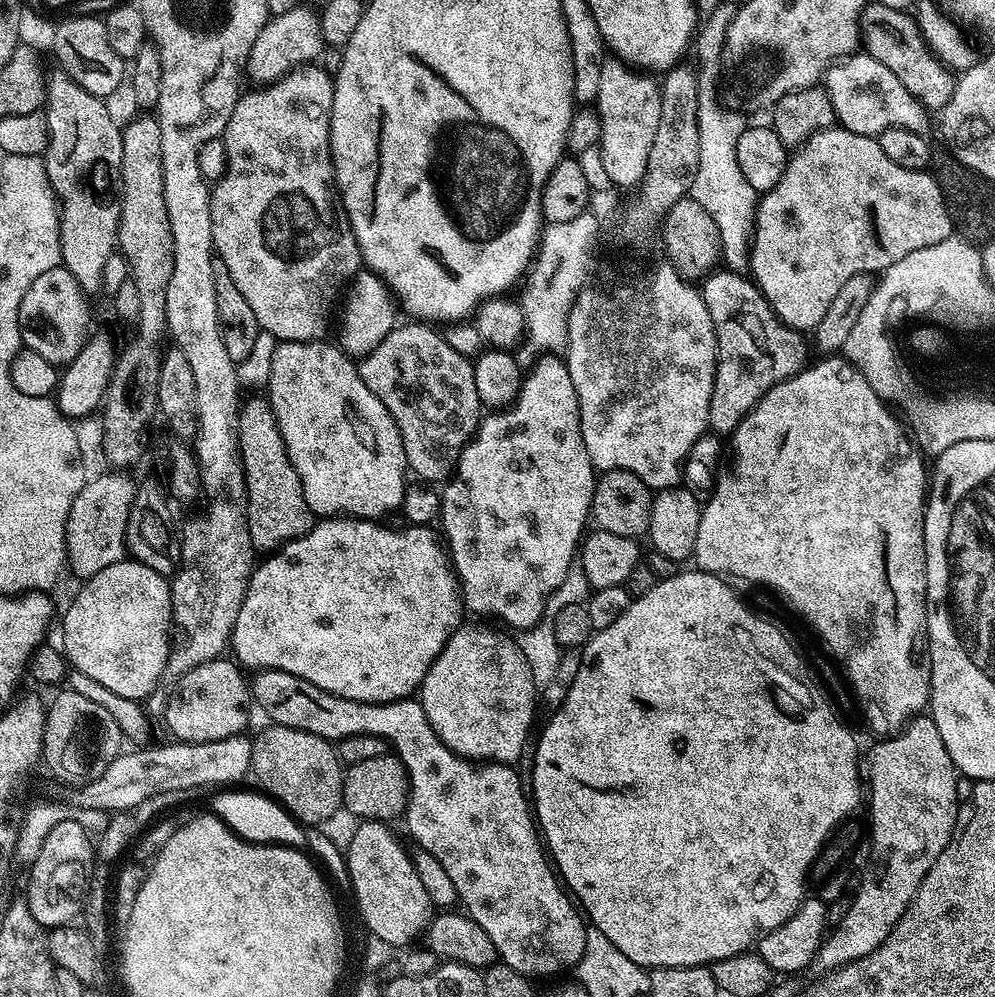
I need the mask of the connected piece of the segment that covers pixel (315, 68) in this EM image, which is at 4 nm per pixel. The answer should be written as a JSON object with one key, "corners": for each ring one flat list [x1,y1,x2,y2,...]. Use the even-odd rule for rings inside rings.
{"corners":[[319,63,302,64,298,68,285,73,279,79,256,86,253,92,245,91,237,100,230,114,230,122,224,127,223,142,227,168,223,176,210,188,210,222,212,223,212,247,215,255,230,270,230,278,238,290,242,290,242,298,250,302,254,310,254,318,258,318,261,329,275,336,277,341,285,340,318,340,328,328,328,311,332,303,341,295,342,289,361,271,362,261,360,247,354,238,354,230,348,221,348,213,338,199,336,171,332,165,332,147,330,146,330,118,334,102,334,76,322,68]]}

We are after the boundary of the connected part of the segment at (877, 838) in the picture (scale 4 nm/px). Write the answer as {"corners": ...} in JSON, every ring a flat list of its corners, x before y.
{"corners":[[921,714,911,720,908,721,906,727,897,732,894,736,889,736,887,738,880,738,875,741,877,744,873,746,872,749,868,752,868,768,866,764,866,784,872,787,872,853,868,856,868,869,864,872,864,877,860,880,860,885,857,886,856,892,854,891,854,895,852,896,852,905,850,906,850,911,846,913,846,918,842,918,842,922,838,922,834,927,825,935,824,942,821,944,820,949,816,952,816,958,814,961,814,968,817,968,817,973,823,974,825,972,831,972,834,968,841,968,844,964,849,964,850,962,854,962,858,958,862,958,866,954,870,954,874,950,878,950,878,946,882,946,882,942,886,942,886,938,889,934,894,930,894,926,897,922,902,918,902,914,905,910,910,906,910,902,914,898,914,894,918,890,918,886,922,882,922,878,926,878,926,874,930,870,930,866,934,866,934,862,938,862,938,854,942,854,942,850,946,850,946,846,950,842,950,838,952,837,952,831,954,830,954,826,956,825,957,819,960,815,960,806,961,801,958,798,958,786,956,785,956,777,958,775,956,771,956,767,954,766,954,762,950,758,950,750,946,750,946,742,942,742,942,734,938,734,938,726,934,726,934,722,932,721,931,715]]}

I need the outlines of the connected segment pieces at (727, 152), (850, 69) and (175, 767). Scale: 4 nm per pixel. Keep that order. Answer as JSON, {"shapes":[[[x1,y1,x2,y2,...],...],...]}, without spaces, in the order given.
{"shapes":[[[704,88,704,100,698,100,698,174,694,174,690,199,714,218,727,271,741,274,750,268,750,245,758,203,758,193,746,182,738,166,738,138,742,138,745,127,746,121,738,109,727,108,723,103,712,104,712,88]],[[867,54,845,56,832,65,826,73,826,91,836,111,839,127,854,134,879,137,887,128,905,128,915,132,927,133,930,113,894,78,882,62]],[[241,734,238,736,231,736,230,738,222,738,221,740,215,740,214,742,198,742,197,744,185,744,183,742,171,742,172,744,160,744,157,748,144,748,148,746,140,746,137,752,128,752,128,750,121,751,121,754,118,758,114,758,114,762,110,762,110,766,106,766,106,770,102,770,102,774,98,778,94,778,88,784,83,785,79,789,80,792,76,796,76,805,77,809,85,808,86,810,102,810,103,812,113,814,120,811,130,810,131,807,137,806,140,802,150,798,151,795,162,794,164,791,172,790,182,790,189,789,194,786,202,786,204,788,211,789,212,784,222,784,218,786,232,786,237,782,235,780,240,780,245,775,249,775,251,766,252,766,252,740,247,737,247,735]]]}

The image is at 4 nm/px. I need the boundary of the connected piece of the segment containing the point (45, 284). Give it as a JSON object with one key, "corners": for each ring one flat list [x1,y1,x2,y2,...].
{"corners":[[61,266,40,274,19,307,20,337,23,345,41,354,48,362,66,366,80,353,90,332,87,295,67,268]]}

